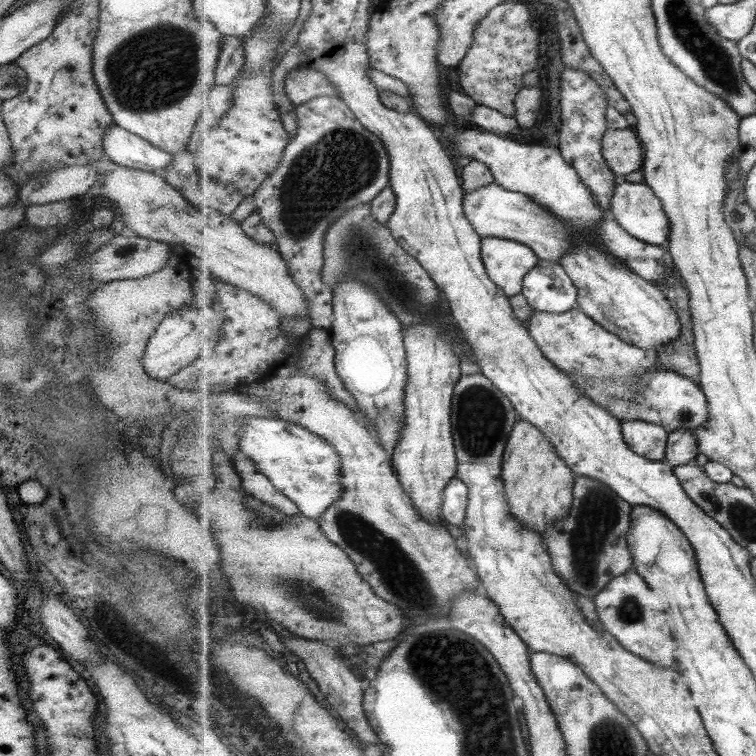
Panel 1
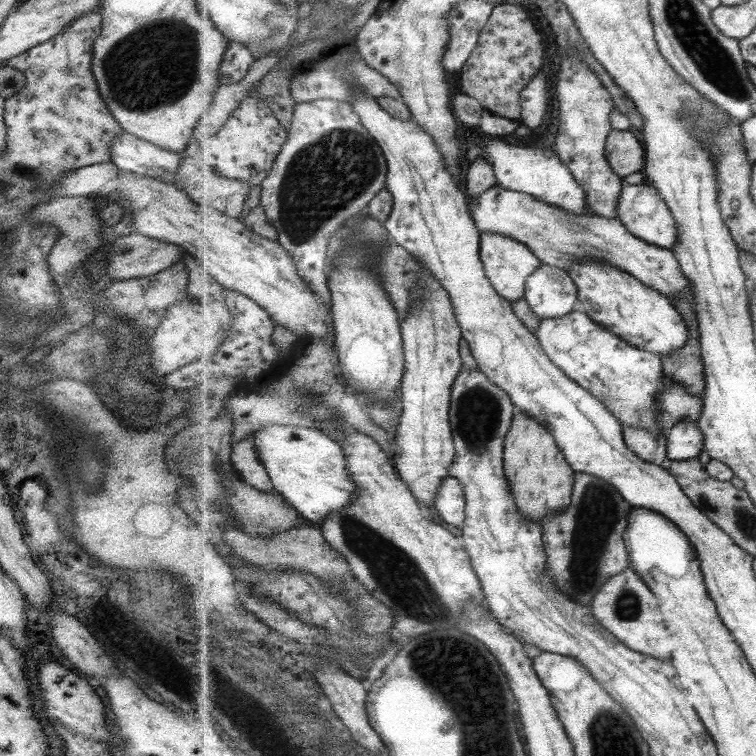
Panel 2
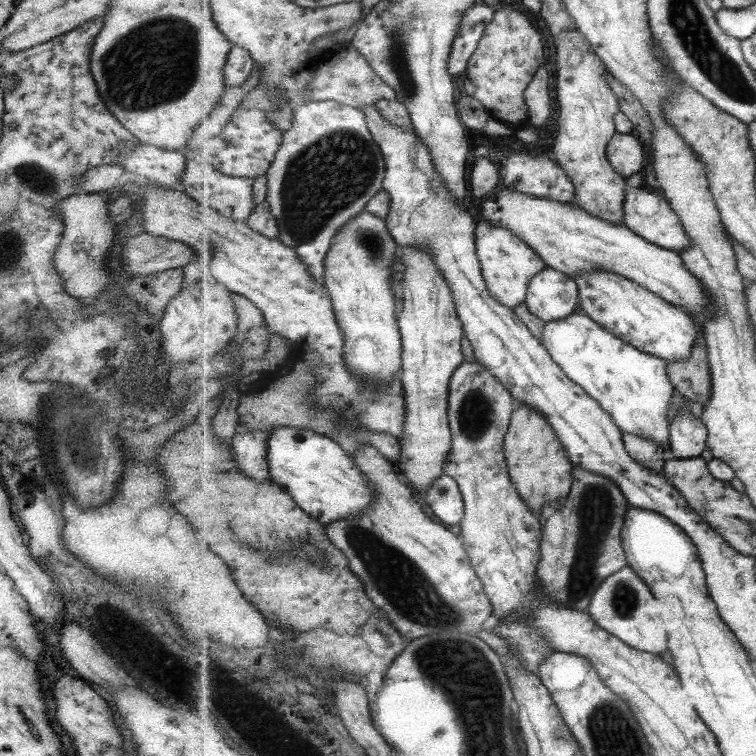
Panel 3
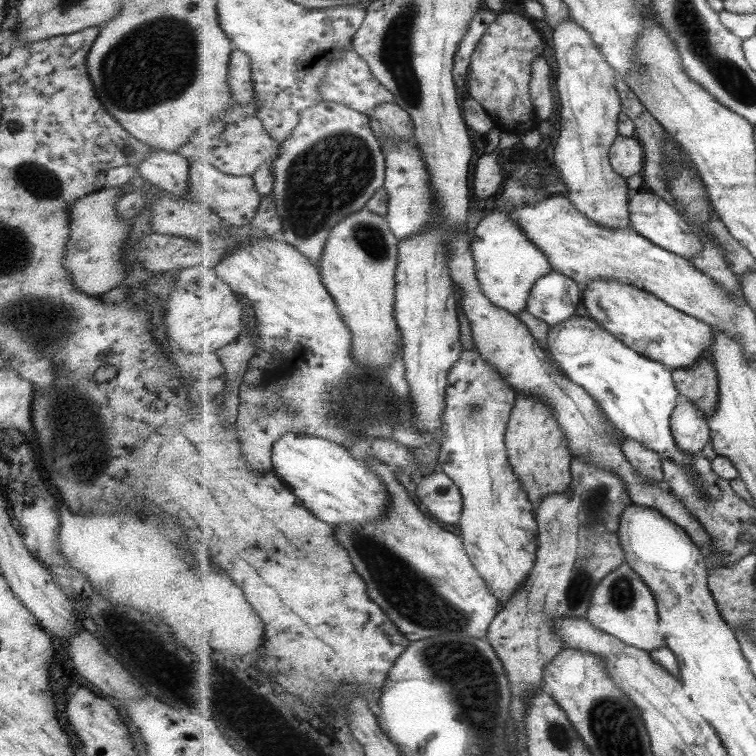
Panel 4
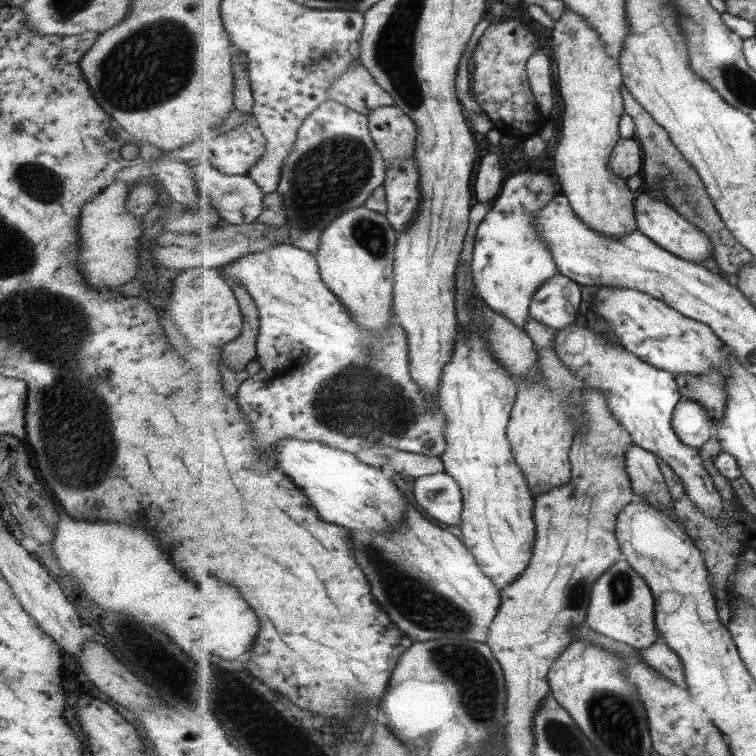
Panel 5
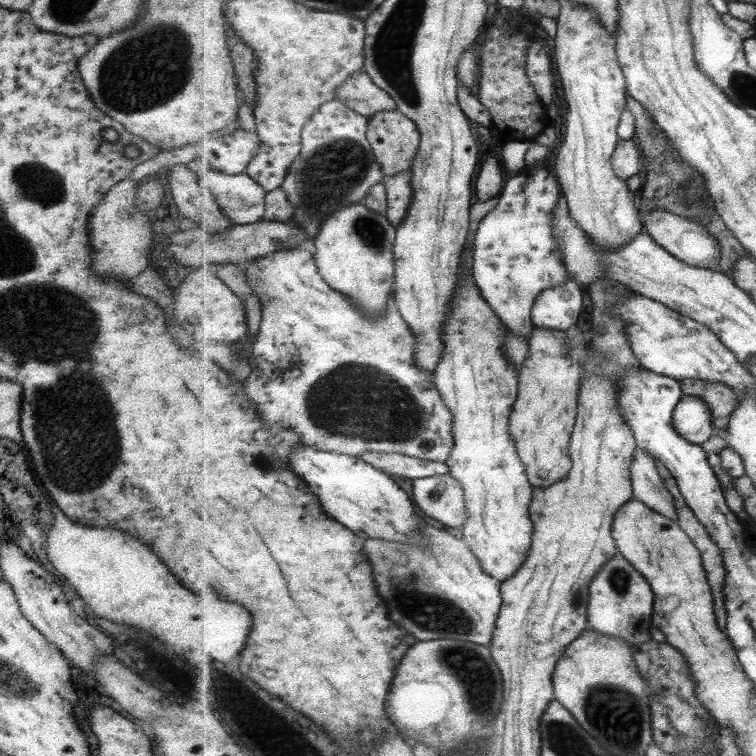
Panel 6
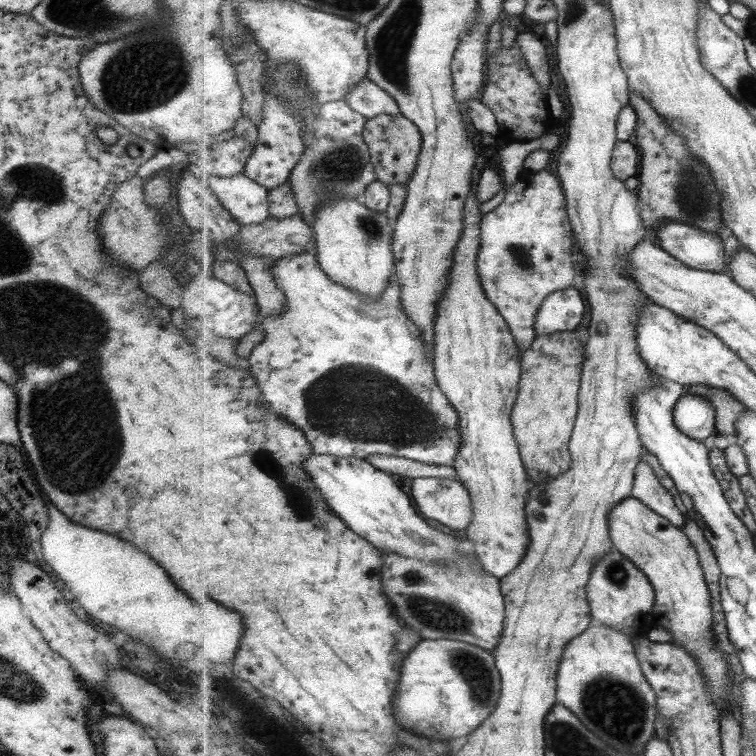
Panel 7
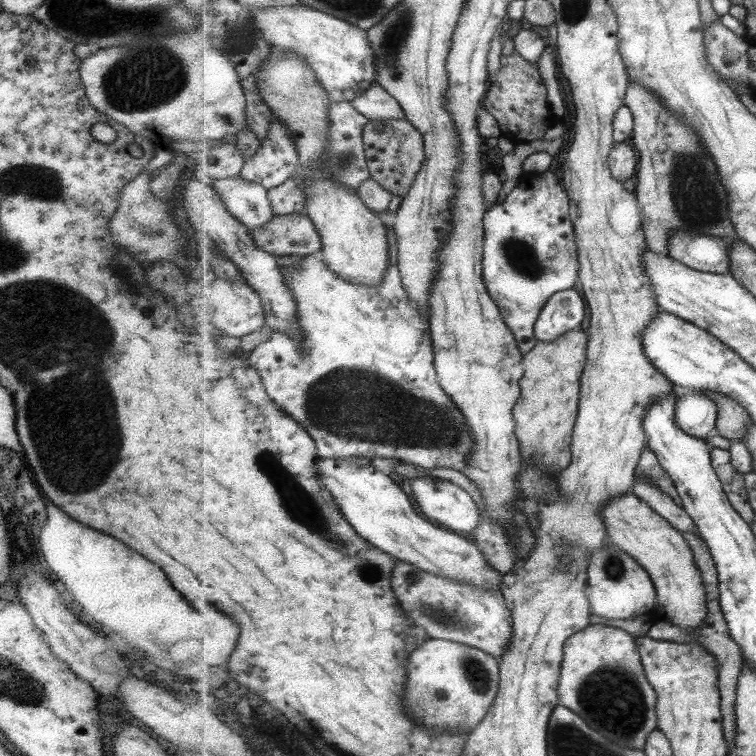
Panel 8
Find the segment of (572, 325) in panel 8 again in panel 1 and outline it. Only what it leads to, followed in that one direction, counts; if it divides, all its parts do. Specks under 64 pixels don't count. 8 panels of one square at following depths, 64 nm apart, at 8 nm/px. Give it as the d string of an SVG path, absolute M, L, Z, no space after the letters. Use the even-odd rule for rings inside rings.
M540 260L524 280L522 292L535 311L566 313L578 303L578 285L561 263Z

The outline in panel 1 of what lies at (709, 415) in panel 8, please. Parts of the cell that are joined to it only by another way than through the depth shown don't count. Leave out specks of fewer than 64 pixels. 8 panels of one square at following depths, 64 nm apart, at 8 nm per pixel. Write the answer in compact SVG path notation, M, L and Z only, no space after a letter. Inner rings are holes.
M679 428L669 433L666 461L671 465L681 466L694 462L699 456L699 438L695 436L696 430Z

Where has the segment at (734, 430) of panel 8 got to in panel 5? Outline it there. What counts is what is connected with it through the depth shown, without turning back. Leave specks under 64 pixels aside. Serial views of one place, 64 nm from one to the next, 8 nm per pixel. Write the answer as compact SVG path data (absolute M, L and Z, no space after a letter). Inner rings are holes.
M713 369L703 375L676 375L679 389L685 399L699 402L713 422L719 423L725 417L729 395L726 392L727 380Z

